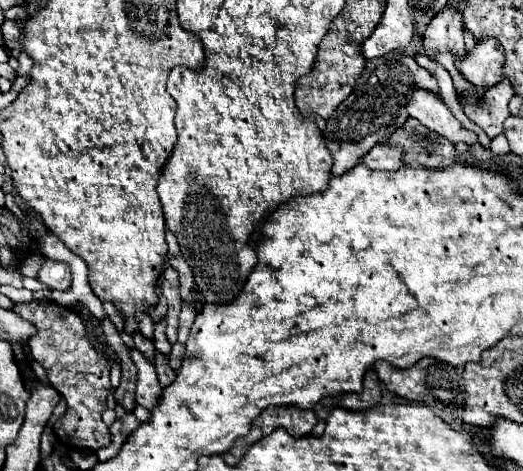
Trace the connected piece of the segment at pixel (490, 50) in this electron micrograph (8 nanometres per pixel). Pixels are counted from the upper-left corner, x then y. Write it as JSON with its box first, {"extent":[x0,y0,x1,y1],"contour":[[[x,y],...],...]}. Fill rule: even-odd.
{"extent":[457,39,505,89],"contour":[[[483,39],[483,43],[475,45],[471,55],[459,59],[457,69],[471,85],[491,89],[503,79],[503,63],[505,51],[497,39]]]}

